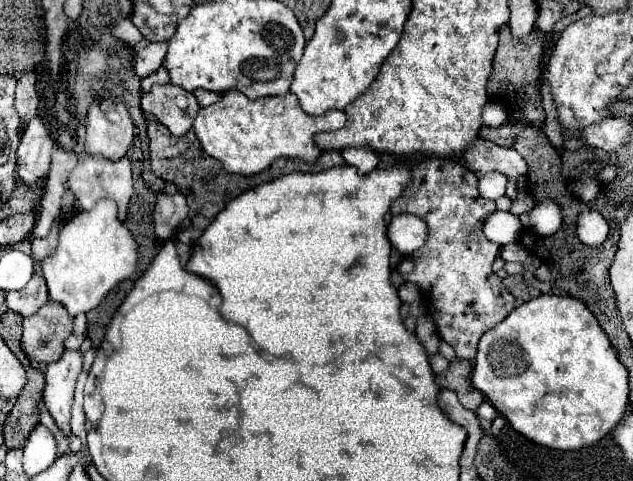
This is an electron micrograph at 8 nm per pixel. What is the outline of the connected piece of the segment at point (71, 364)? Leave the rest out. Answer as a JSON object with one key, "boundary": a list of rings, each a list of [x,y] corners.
{"boundary":[[[66,350],[60,360],[46,366],[44,402],[56,424],[70,436],[70,408],[74,398],[74,386],[82,372],[82,350]]]}

